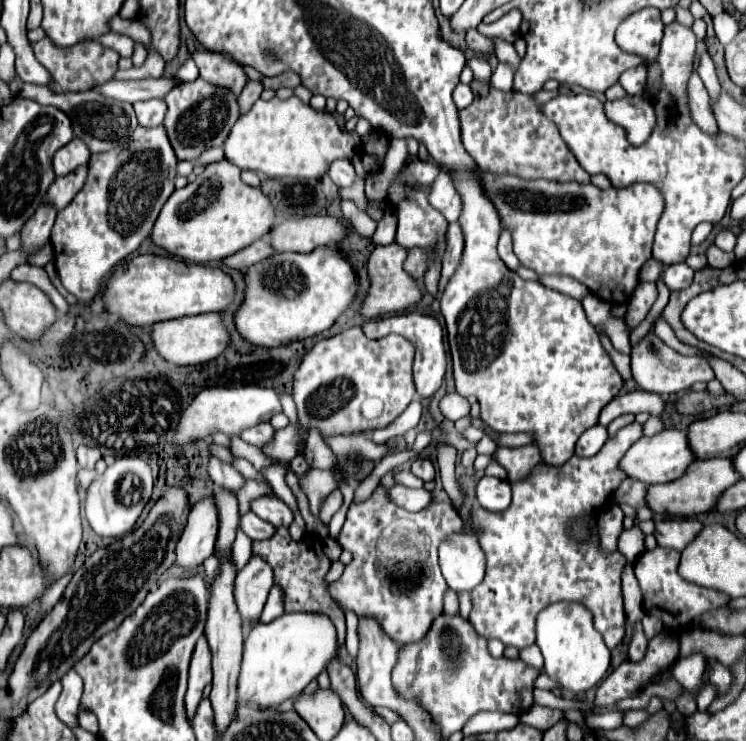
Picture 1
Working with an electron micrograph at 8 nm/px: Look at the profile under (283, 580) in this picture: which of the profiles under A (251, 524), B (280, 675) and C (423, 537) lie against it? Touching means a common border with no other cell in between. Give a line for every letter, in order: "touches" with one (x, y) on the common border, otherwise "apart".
A: touches (266, 538)
B: touches (320, 613)
C: touches (333, 597)

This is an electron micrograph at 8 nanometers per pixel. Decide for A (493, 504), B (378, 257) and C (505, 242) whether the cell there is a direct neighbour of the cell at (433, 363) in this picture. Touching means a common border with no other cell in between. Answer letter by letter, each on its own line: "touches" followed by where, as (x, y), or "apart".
A: apart
B: touches (386, 314)
C: apart

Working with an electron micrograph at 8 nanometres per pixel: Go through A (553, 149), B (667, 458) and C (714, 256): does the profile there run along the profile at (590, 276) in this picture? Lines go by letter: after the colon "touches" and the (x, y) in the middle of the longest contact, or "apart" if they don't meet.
A: touches (533, 179)
B: apart
C: apart

